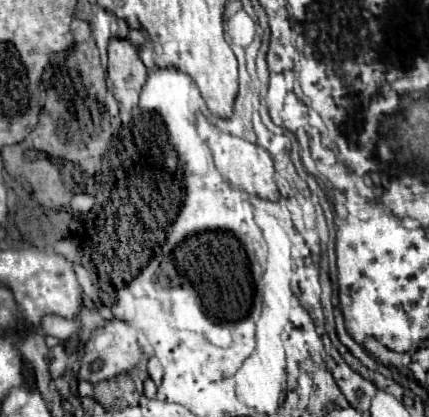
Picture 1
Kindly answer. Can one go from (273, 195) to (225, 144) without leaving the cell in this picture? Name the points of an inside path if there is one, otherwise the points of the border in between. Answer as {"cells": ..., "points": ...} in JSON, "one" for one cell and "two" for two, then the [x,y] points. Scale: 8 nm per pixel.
{"cells":"one","points":[[262,187],[262,174]]}

